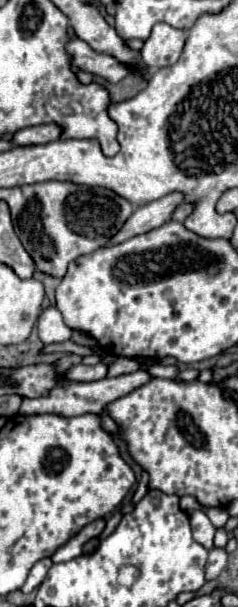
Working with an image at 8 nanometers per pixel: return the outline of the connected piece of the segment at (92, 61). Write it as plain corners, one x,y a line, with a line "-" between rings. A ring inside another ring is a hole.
71,38
65,44
65,52
71,56
71,66
93,76
101,76
107,82
119,82
133,72
127,66
121,66
121,62
115,58
109,58
109,54
97,54
95,50
89,50
89,46
85,46
85,42
79,38

